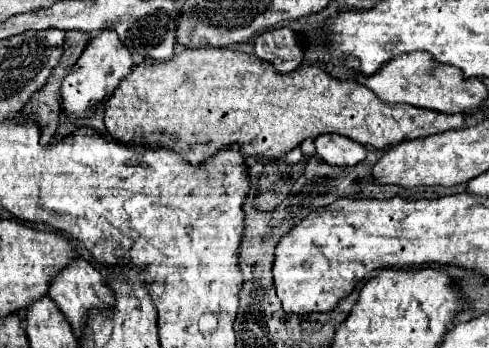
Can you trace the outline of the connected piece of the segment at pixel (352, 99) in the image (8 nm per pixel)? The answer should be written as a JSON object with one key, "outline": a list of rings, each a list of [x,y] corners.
{"outline":[[[182,49],[172,59],[150,61],[132,65],[132,73],[122,79],[120,87],[108,99],[104,111],[104,123],[112,137],[134,143],[134,145],[164,145],[178,151],[188,163],[198,165],[206,157],[212,157],[218,149],[232,143],[242,145],[242,153],[264,155],[270,159],[282,157],[284,153],[298,147],[304,139],[316,139],[322,133],[338,133],[350,137],[362,145],[372,145],[384,149],[392,143],[406,139],[430,137],[450,129],[462,129],[466,123],[466,113],[446,115],[440,111],[420,109],[412,105],[390,105],[382,103],[368,87],[354,79],[340,81],[326,71],[310,75],[302,65],[290,73],[278,73],[270,61],[256,55],[230,51],[230,49]]]}

